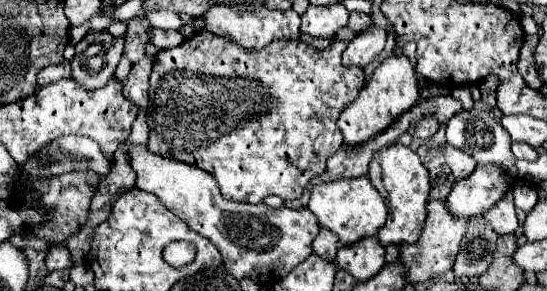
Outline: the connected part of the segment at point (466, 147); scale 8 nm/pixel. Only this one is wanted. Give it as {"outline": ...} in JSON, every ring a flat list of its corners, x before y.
{"outline":[[471,109,471,111,461,111,453,115,447,123,447,143,469,153,475,157,477,165,487,165,487,163,497,163,505,169,509,179,513,181,517,177,517,167,515,167,515,155,511,153,511,137,509,133,501,127,501,123,493,117,491,109]]}

